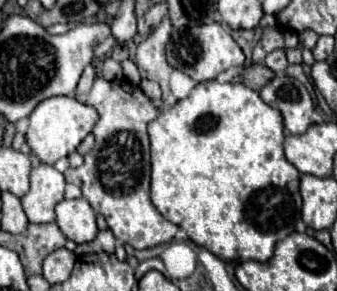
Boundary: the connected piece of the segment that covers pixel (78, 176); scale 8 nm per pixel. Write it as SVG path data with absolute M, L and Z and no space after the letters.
M102 76L94 80L94 88L90 90L86 104L96 108L98 112L98 122L94 124L94 148L84 156L84 164L78 168L68 168L64 172L66 182L78 184L82 190L82 196L90 202L90 206L94 208L94 212L102 214L106 218L108 228L112 230L112 234L116 236L118 242L122 244L130 244L132 248L144 250L144 248L152 248L164 242L170 242L178 230L176 224L168 222L152 204L150 200L150 144L148 144L148 122L154 120L158 116L156 106L152 104L152 100L134 84L122 80L104 80Z

